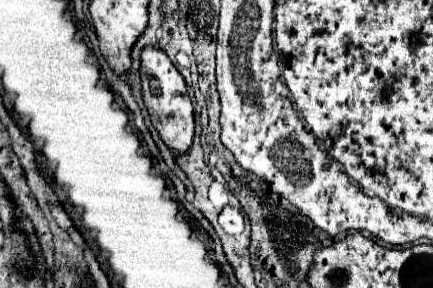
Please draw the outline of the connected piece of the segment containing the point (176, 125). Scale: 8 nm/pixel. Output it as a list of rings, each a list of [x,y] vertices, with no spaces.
[[[155,46],[143,48],[139,72],[141,72],[141,84],[143,84],[143,102],[149,110],[151,124],[159,132],[161,140],[173,152],[185,154],[187,148],[191,146],[195,124],[193,124],[193,106],[191,106],[187,86],[185,86],[181,72],[175,68],[175,64],[167,56],[167,52],[163,52],[161,48],[155,48]]]

